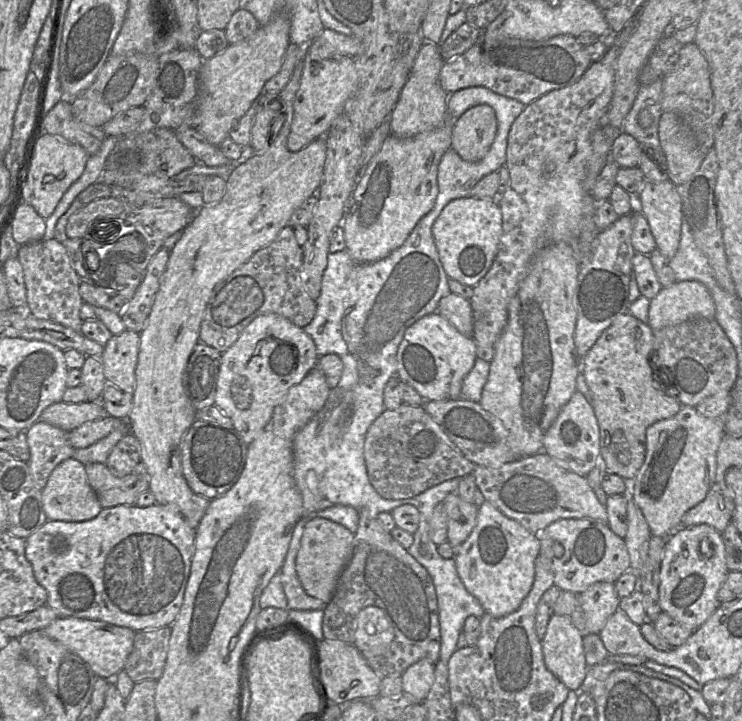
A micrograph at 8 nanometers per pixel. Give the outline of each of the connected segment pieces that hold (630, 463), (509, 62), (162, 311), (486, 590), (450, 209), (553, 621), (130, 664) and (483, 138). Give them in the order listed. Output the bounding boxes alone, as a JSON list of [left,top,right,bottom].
[[581,312,681,482],[439,35,592,106],[127,59,326,528],[454,500,540,617],[432,196,502,287],[541,614,588,691],[124,627,171,683],[451,104,497,161]]

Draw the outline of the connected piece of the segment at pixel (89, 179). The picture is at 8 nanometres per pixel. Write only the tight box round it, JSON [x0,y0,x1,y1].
[43,136,117,240]

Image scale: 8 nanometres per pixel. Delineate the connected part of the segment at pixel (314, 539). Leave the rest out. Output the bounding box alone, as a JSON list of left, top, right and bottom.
[296,518,354,604]

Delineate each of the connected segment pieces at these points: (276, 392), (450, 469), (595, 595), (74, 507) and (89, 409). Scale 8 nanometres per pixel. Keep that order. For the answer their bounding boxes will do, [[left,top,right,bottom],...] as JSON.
[[214,314,318,446],[364,403,475,500],[579,582,620,634],[41,458,102,521],[38,401,107,432]]

